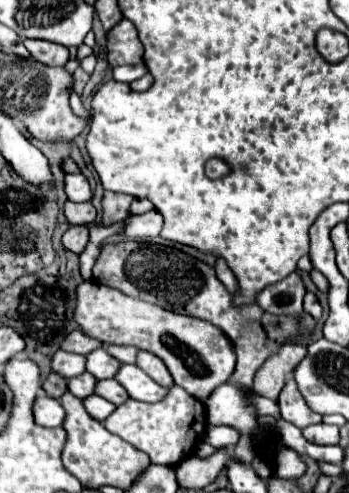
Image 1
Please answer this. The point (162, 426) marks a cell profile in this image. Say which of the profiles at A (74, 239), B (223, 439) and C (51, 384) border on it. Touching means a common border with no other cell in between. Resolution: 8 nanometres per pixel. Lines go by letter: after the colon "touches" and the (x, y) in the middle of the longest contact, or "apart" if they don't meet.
A: apart
B: touches (204, 432)
C: apart

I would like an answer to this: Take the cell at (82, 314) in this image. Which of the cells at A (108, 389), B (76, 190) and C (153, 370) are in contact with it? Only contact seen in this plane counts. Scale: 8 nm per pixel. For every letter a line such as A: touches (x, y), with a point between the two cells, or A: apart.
A: apart
B: apart
C: touches (162, 361)

